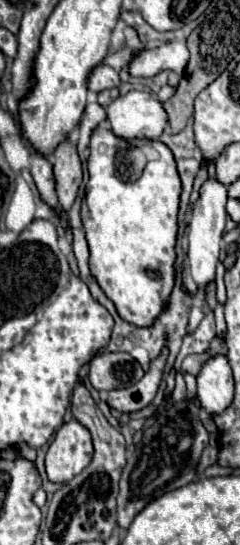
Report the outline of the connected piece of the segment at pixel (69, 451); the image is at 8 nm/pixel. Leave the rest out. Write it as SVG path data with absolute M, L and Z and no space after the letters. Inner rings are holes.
M76 419L64 423L46 453L46 473L52 483L68 483L92 459L94 447L90 431Z

